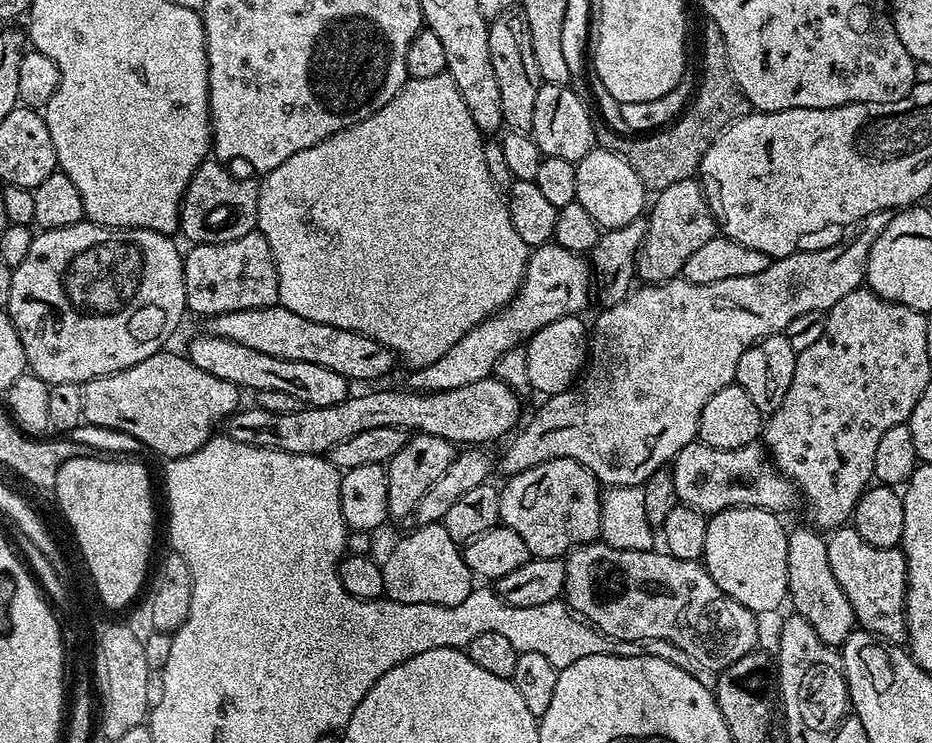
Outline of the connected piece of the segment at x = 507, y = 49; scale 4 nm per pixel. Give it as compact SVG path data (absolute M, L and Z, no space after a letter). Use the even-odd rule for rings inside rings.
M508 9L489 23L488 49L495 78L498 81L498 90L502 91L502 112L505 125L517 132L531 131L534 120L534 103L542 81L534 57L529 20L523 9Z

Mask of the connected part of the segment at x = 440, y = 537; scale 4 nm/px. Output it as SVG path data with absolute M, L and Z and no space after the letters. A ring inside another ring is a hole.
M423 524L416 532L404 537L383 561L383 582L385 597L400 604L428 604L456 606L464 602L474 591L474 577L465 562L460 546L447 533L444 524Z

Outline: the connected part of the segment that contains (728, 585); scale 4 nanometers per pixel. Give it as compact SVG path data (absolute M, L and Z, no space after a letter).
M727 508L708 520L706 546L702 557L704 567L727 596L742 602L742 606L757 614L774 611L783 600L785 603L789 595L788 532L780 525L778 517L780 516L775 511L766 508Z

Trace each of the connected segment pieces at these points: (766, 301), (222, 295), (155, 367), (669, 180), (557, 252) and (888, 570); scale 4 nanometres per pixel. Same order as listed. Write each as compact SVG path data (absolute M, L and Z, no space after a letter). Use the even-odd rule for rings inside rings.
M868 222L860 230L861 232L853 240L848 238L839 244L823 248L822 250L795 252L789 256L773 259L769 263L768 268L762 270L762 274L751 276L750 278L722 278L722 282L710 282L709 284L691 284L689 280L677 278L675 280L665 280L662 284L640 286L644 288L638 289L637 292L636 289L629 291L627 296L617 299L615 301L617 304L613 308L606 309L597 318L596 329L594 327L591 329L590 368L592 364L592 373L588 377L585 375L579 383L566 389L564 392L549 395L543 401L545 404L541 406L540 413L528 425L525 423L507 441L507 444L509 443L508 449L500 456L500 468L504 471L503 475L505 477L517 476L522 474L522 470L530 470L542 462L550 462L554 458L570 458L574 462L578 462L590 469L601 485L618 488L643 486L656 471L671 465L676 455L687 444L691 444L697 439L702 410L706 406L706 402L710 402L710 398L714 398L714 394L718 394L718 390L730 386L735 381L738 362L747 348L752 348L759 340L765 340L767 336L781 335L784 328L790 326L790 322L794 322L794 318L798 318L798 314L810 314L811 312L827 313L828 309L834 307L839 300L846 298L846 294L857 291L865 283L864 268L868 265L868 255L872 249L872 243L876 240L878 228L877 225L874 226L872 222Z
M259 230L247 232L234 242L197 244L189 249L183 257L189 313L208 312L213 317L234 310L270 308L279 301L276 258Z
M161 350L134 366L83 385L84 424L125 432L168 460L194 454L213 439L215 428L241 407L241 389L194 366L187 355L168 351Z
M711 22L704 28L704 69L698 75L695 93L688 101L687 108L667 125L663 130L651 134L623 134L619 136L606 121L593 119L594 134L599 147L607 152L616 152L638 174L645 189L658 194L666 186L674 186L674 182L691 180L701 171L704 156L710 146L736 120L749 115L753 111L752 103L744 97L734 74L730 70L730 62L726 54L726 42L722 38L722 30Z
M555 242L535 245L528 253L528 265L511 300L500 311L487 316L482 323L458 338L458 342L454 342L454 346L446 349L434 363L412 370L406 381L407 387L441 392L489 379L495 373L492 371L496 363L498 368L509 353L529 341L536 331L560 316L583 313L583 308L588 304L588 287L591 284L594 284L594 269L587 255L568 250L566 246Z
M851 526L837 529L831 536L826 542L830 574L834 574L834 582L838 582L842 594L848 599L857 625L865 633L884 642L896 640L899 636L901 639L906 632L904 592L908 588L903 551L899 547L874 548Z

